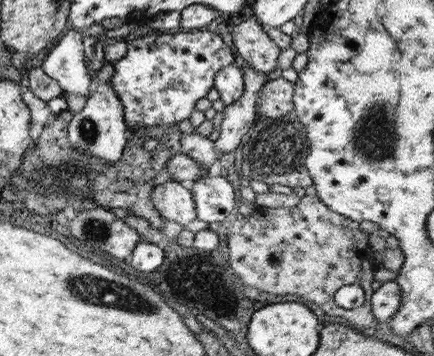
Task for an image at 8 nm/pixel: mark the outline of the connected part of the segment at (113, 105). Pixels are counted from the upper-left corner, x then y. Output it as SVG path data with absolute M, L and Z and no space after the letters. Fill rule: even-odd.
M107 59L95 73L95 90L85 102L80 112L75 113L68 122L66 135L71 148L79 150L84 157L102 160L104 163L114 163L120 156L126 143L127 128L124 123L121 102L117 100L113 88L109 86L113 75L113 65Z

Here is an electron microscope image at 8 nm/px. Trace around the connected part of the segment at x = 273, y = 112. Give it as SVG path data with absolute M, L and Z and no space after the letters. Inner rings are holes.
M277 78L268 81L257 93L259 117L277 118L292 109L293 84Z

